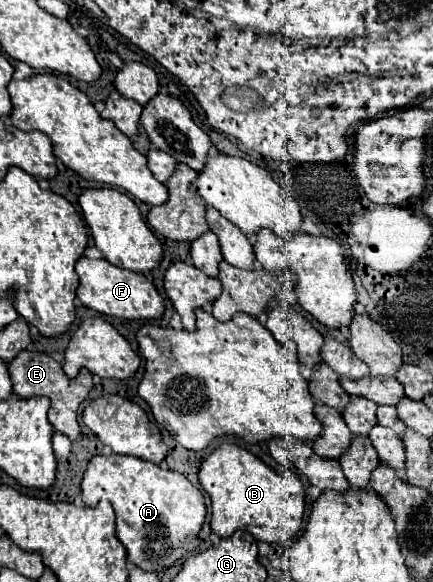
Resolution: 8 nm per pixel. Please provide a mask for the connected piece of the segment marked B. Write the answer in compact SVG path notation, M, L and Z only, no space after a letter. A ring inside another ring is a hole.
M222 442L200 464L198 480L212 500L210 528L218 536L248 530L256 540L282 542L294 538L304 516L304 486L294 474L278 474L258 456L234 442Z

